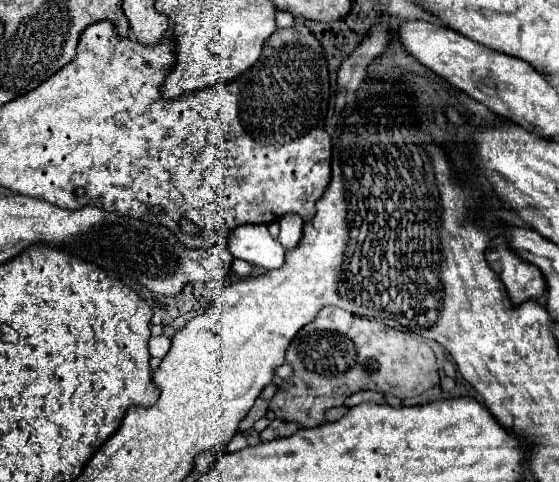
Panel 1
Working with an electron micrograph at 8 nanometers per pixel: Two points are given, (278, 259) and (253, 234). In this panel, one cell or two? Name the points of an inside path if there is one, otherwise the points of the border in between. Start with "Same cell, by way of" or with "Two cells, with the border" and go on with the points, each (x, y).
Same cell, by way of (263, 249)

